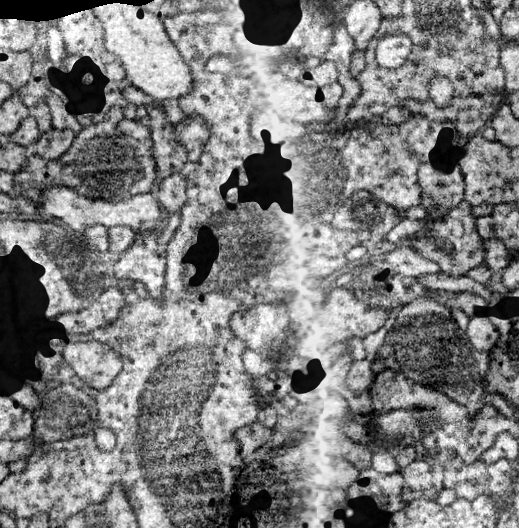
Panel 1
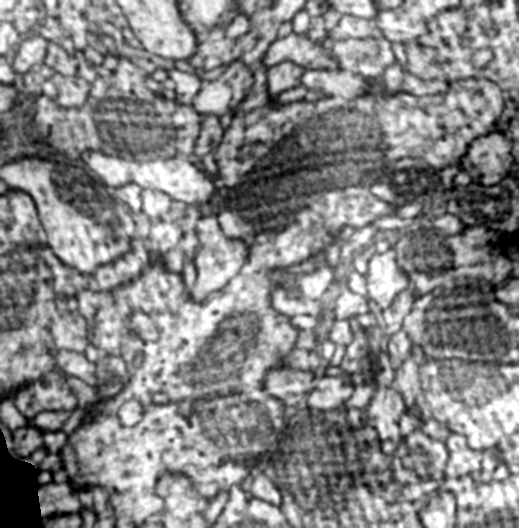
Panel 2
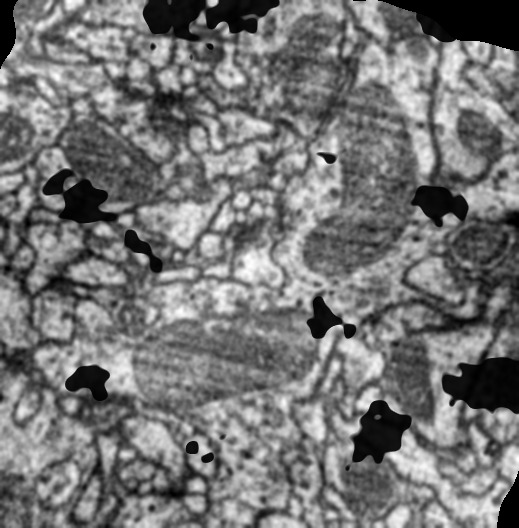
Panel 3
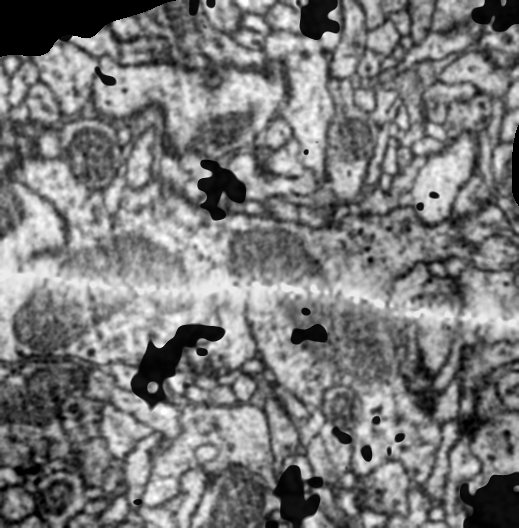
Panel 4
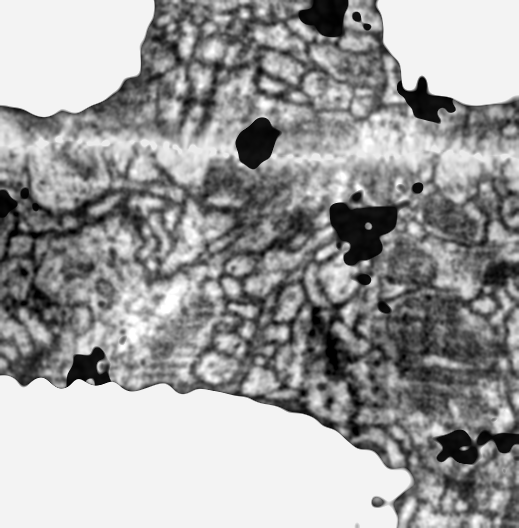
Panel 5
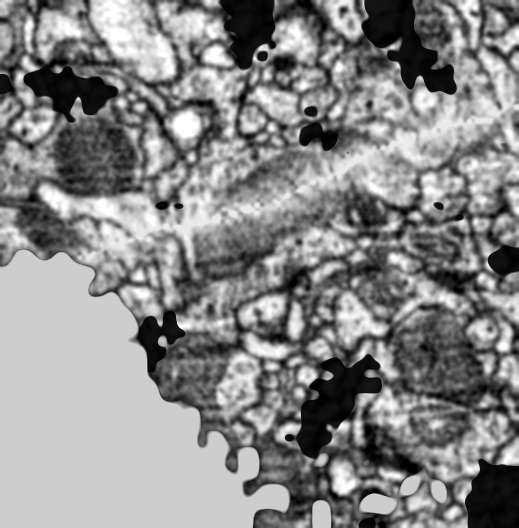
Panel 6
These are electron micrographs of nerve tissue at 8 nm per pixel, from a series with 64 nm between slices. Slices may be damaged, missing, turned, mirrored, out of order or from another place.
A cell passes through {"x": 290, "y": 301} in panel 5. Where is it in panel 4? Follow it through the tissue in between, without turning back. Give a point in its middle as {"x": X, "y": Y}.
{"x": 223, "y": 395}

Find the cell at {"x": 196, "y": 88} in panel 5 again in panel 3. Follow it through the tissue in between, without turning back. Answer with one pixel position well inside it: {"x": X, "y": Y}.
{"x": 309, "y": 415}

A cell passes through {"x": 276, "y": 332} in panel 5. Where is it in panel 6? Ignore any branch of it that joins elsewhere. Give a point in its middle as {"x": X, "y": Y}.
{"x": 309, "y": 376}

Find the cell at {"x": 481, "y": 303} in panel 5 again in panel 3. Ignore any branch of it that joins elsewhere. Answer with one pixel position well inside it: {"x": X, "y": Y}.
{"x": 52, "y": 164}

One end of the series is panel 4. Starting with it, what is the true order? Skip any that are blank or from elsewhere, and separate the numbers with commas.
4, 3, 1, 6, 2, 5

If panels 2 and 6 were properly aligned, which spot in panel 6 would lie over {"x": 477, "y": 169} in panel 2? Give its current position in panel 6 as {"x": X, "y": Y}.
{"x": 422, "y": 205}

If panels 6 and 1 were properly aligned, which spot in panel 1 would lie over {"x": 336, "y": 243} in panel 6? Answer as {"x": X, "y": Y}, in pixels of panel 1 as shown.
{"x": 329, "y": 241}

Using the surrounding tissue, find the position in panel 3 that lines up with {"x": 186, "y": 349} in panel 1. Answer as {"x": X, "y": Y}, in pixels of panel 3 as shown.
{"x": 329, "y": 270}

